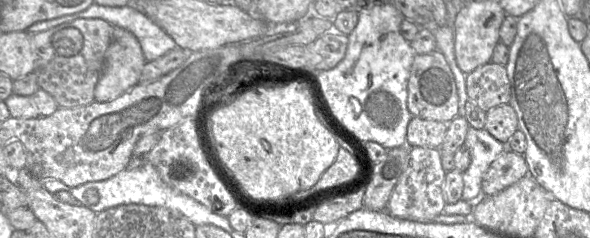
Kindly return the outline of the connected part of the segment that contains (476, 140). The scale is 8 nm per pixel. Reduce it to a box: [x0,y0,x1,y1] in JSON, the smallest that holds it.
[461,126,504,202]

